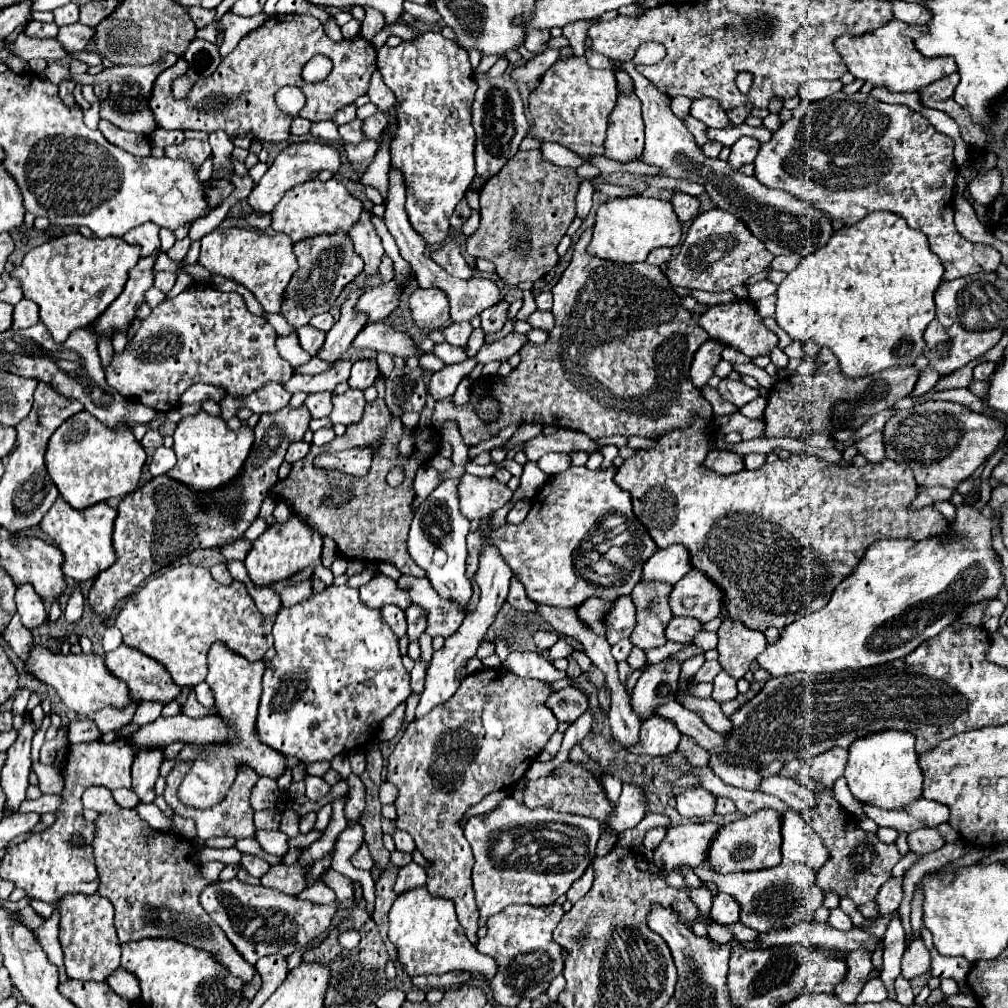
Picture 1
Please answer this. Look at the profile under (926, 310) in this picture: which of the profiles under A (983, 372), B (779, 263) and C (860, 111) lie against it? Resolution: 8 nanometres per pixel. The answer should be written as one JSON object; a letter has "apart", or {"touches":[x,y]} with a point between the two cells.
{"A":"apart","B":{"touches":[796,267]},"C":{"touches":[909,227]}}

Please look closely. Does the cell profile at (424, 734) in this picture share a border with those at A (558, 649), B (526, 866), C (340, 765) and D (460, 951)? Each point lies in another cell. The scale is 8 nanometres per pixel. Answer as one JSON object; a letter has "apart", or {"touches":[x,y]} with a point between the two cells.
{"A":"apart","B":{"touches":[471,870]},"C":"apart","D":{"touches":[455,913]}}

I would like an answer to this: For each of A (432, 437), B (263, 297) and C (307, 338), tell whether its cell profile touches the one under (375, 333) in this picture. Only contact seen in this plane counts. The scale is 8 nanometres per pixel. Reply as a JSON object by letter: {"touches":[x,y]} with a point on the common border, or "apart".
{"A":"apart","B":"apart","C":"apart"}

